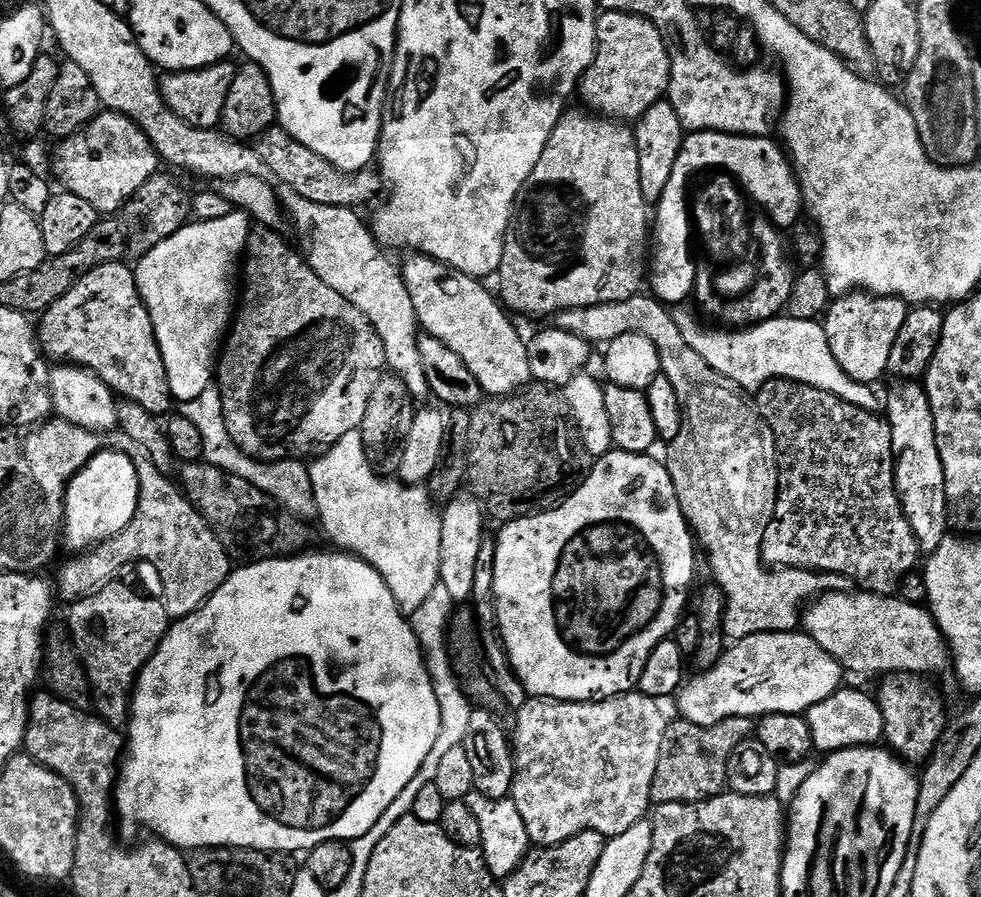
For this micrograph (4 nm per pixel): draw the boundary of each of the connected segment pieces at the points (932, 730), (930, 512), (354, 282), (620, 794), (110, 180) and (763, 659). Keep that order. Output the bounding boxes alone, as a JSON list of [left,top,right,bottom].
[[878,672,946,765],[886,382,949,554],[287,195,422,369],[510,690,669,845],[54,111,162,214],[674,630,846,728]]

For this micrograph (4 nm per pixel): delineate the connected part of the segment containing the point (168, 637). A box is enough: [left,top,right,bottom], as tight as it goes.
[114,550,439,853]

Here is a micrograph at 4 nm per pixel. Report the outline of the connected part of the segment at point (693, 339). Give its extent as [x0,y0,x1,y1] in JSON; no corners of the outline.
[672,306,882,412]

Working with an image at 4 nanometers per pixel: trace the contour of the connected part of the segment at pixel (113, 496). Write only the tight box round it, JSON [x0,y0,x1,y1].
[63,450,140,554]

